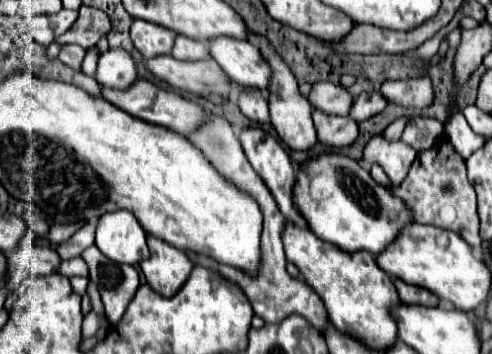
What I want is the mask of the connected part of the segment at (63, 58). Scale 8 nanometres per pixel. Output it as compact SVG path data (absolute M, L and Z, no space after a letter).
M64 44L64 46L60 48L58 60L60 60L60 62L64 62L64 64L68 64L68 66L70 66L70 68L74 68L74 70L76 70L76 68L80 70L80 64L82 64L84 56L86 56L86 50L84 50L82 46Z

